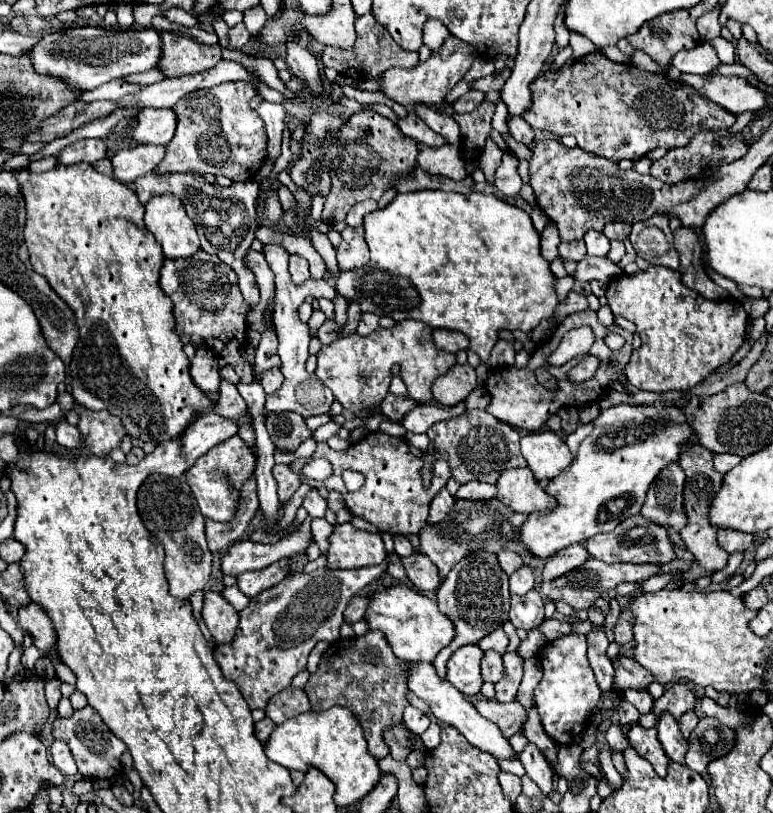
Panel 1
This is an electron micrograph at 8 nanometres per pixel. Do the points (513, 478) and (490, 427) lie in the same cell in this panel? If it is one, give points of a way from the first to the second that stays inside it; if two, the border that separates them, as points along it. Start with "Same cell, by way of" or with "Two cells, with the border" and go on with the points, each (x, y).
Two cells, with the border (496, 484), (497, 479), (499, 479), (501, 473), (505, 471), (505, 469), (527, 466)

